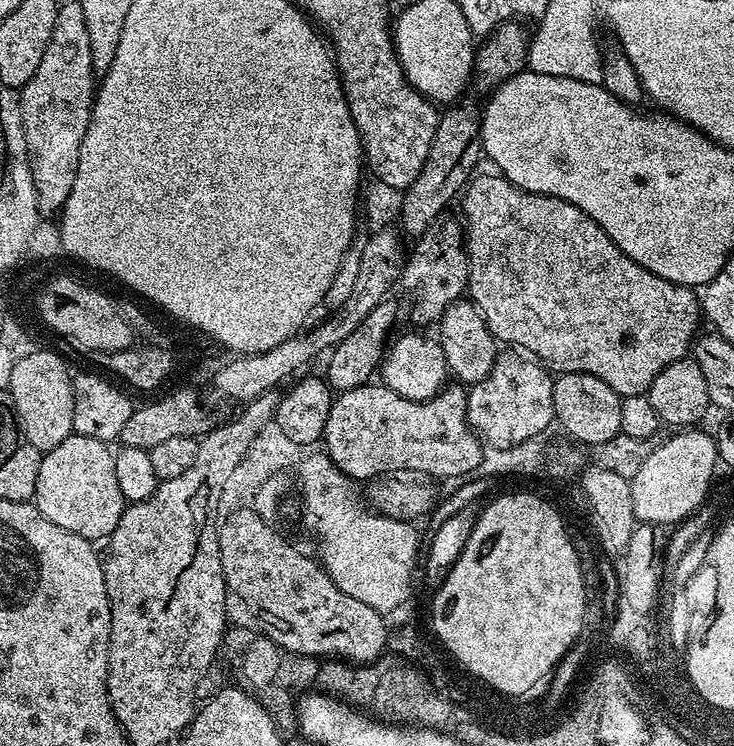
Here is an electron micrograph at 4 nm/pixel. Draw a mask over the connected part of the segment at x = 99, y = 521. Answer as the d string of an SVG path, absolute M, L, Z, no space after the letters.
M71 435L64 442L58 442L54 450L43 453L38 466L38 482L34 503L36 509L54 526L62 526L62 530L70 530L70 534L78 534L82 538L99 542L100 539L111 537L118 518L123 514L126 501L122 490L118 490L118 474L114 474L116 457L113 449L105 441Z

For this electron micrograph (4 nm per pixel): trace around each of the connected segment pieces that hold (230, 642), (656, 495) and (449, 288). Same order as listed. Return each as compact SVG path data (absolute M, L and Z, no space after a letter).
M232 624L225 629L219 653L238 662L235 680L237 685L251 692L260 701L260 704L271 713L277 728L294 730L299 727L299 713L296 711L298 701L316 684L322 663L319 657L286 651L270 636L252 636L251 630L240 624Z
M680 430L668 441L657 443L656 449L638 466L632 481L634 514L637 521L657 526L676 526L686 521L701 507L700 495L708 482L708 474L718 463L716 441L700 430Z
M447 215L436 217L436 223L432 224L421 234L415 237L410 255L405 259L403 274L400 279L401 287L412 294L412 305L408 308L408 316L416 324L435 325L447 310L448 305L461 299L468 286L468 245L462 242L462 224L459 219L447 220Z

